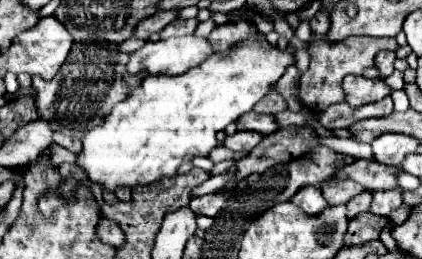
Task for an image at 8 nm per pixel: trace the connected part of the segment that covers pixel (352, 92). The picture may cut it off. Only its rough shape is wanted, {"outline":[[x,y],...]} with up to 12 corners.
{"outline":[[346,76],[344,92],[350,106],[378,102],[392,88],[382,78]]}

